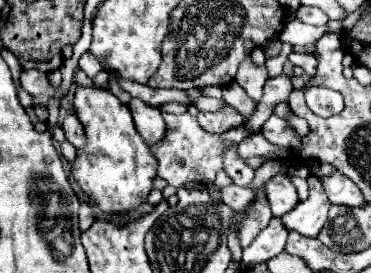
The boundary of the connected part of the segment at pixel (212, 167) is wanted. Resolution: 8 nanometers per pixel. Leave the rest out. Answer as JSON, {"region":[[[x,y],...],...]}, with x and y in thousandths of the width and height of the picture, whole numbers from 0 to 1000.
{"region":[[[442,410],[442,440],[447,440],[447,505],[437,527],[410,535],[410,557],[426,579],[426,645],[442,652],[458,681],[496,681],[507,667],[577,667],[582,630],[598,623],[598,571],[604,549],[615,549],[615,535],[642,535],[663,498],[674,498],[679,484],[663,469],[663,440],[642,462],[625,469],[604,491],[566,491],[555,484],[534,440],[512,418],[453,418]]]}

